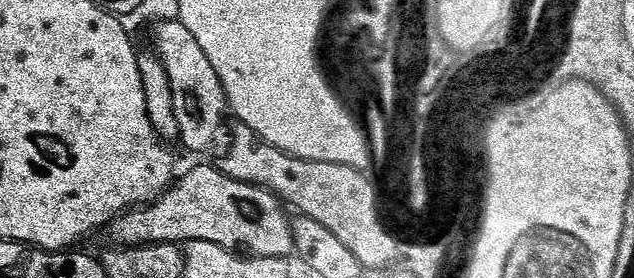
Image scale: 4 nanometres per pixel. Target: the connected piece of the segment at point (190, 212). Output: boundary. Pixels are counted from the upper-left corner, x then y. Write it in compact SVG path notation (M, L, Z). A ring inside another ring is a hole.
M194 166L181 178L182 175L154 202L131 208L119 218L115 218L112 223L115 238L113 241L123 246L148 246L151 242L171 244L211 242L222 246L225 250L232 250L252 258L286 260L294 254L294 233L290 227L292 218L287 207L275 194L271 194L263 186L232 180L229 173L222 171L221 174L214 166Z

